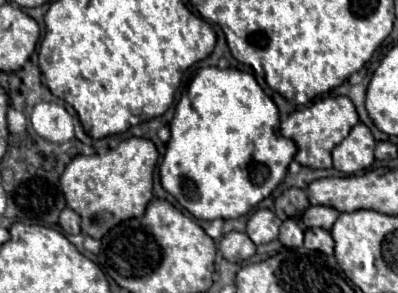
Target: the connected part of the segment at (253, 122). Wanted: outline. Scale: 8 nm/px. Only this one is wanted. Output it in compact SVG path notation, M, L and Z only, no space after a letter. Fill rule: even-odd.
M200 68L176 104L170 130L172 138L160 164L160 182L198 220L248 214L274 192L282 182L282 170L286 176L288 164L296 156L296 144L280 134L276 104L252 74L238 68ZM254 162L270 168L270 176L262 186L254 186L248 178Z

